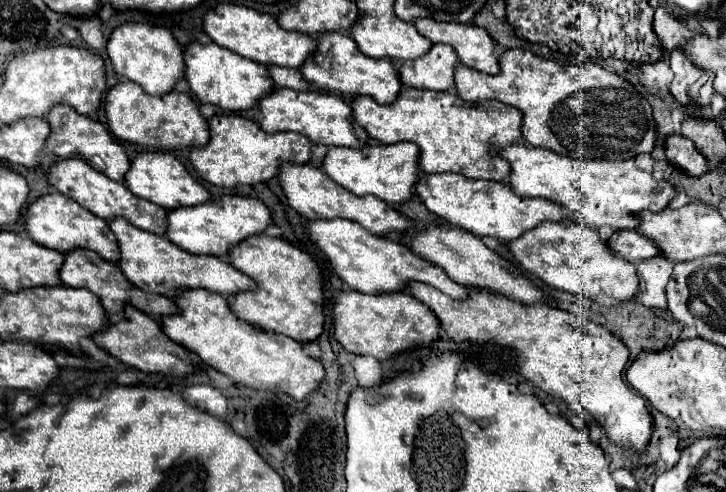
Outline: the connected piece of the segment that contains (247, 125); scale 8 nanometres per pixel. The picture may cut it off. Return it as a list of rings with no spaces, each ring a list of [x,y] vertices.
[[[224,114],[210,118],[210,142],[202,148],[192,150],[190,162],[198,176],[214,186],[236,188],[240,184],[258,184],[274,178],[280,172],[280,166],[286,162],[308,164],[312,152],[312,142],[294,132],[264,132],[256,122],[238,116]]]

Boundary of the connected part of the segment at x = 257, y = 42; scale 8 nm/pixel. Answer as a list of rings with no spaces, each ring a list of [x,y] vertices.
[[[218,4],[216,10],[204,16],[204,30],[218,46],[264,66],[300,68],[318,48],[316,38],[302,32],[288,32],[276,24],[276,18],[240,4]]]

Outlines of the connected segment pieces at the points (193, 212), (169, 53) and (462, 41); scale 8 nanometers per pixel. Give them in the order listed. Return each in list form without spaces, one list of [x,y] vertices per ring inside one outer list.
[[[222,196],[220,200],[210,200],[206,204],[176,208],[168,212],[168,232],[166,236],[186,252],[202,256],[228,256],[230,248],[244,242],[250,236],[264,232],[272,224],[270,208],[250,196]]]
[[[140,22],[122,24],[112,32],[106,48],[116,74],[140,84],[148,94],[154,96],[168,94],[184,78],[184,68],[186,68],[184,50],[174,38],[174,34],[162,26],[140,24]]]
[[[420,18],[414,20],[418,32],[432,40],[434,44],[450,44],[460,62],[464,66],[470,66],[474,70],[486,72],[486,74],[498,74],[500,72],[500,62],[494,54],[496,42],[492,36],[478,26],[468,26],[468,24],[456,24],[456,22],[436,22],[430,18]]]

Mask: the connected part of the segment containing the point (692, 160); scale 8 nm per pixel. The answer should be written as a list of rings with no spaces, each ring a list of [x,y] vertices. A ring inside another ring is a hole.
[[[678,134],[666,140],[666,158],[672,162],[672,166],[684,170],[690,176],[702,176],[708,172],[708,160],[696,152],[692,140]]]

